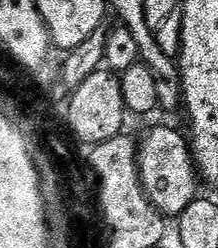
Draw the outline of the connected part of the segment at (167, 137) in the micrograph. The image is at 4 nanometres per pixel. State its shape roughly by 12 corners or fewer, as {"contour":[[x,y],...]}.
{"contour":[[185,138],[138,141],[140,186],[168,219],[198,197]]}

